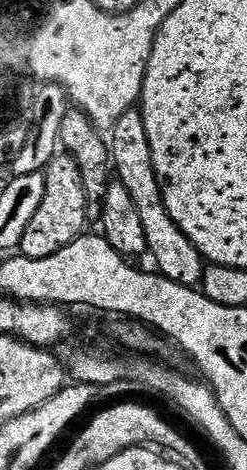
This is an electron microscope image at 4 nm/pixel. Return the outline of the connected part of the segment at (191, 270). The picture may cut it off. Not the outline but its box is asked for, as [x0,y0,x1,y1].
[111,108,207,288]

